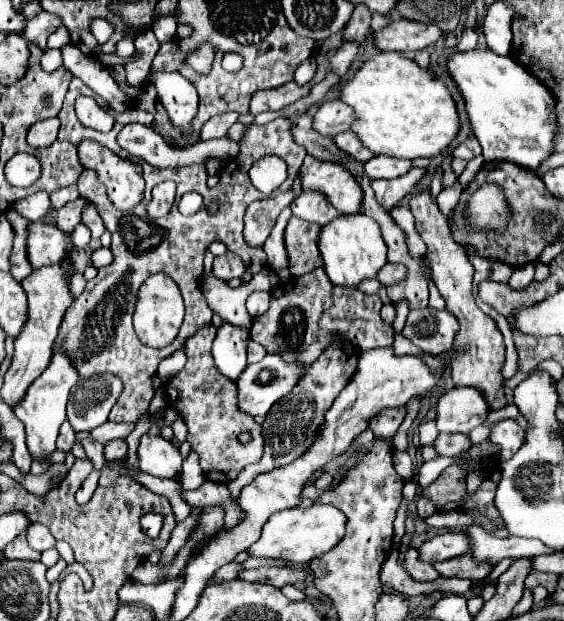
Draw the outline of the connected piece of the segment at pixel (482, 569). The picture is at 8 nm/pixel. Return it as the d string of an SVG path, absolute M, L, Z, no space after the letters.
M459 555L441 563L433 565L435 571L441 577L461 577L469 581L483 581L493 567L487 567L487 563L475 563L471 555Z

